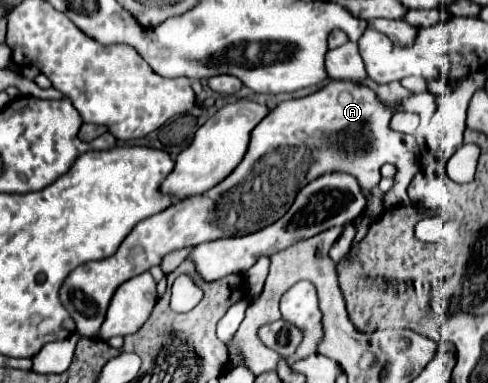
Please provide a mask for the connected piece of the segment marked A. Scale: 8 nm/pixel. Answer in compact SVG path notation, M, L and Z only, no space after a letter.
M336 79L328 81L324 87L320 87L316 93L300 97L300 99L288 99L278 103L252 131L250 147L240 161L240 165L216 187L210 191L178 201L164 209L162 213L156 213L144 221L140 221L132 233L122 241L120 249L114 253L114 257L92 261L86 265L80 265L70 273L66 283L62 285L60 299L70 317L76 323L76 333L82 337L98 337L100 325L106 319L106 309L110 305L110 299L118 285L124 281L136 277L138 273L144 273L152 265L160 265L162 257L174 249L200 245L204 241L214 241L220 237L236 237L236 235L248 235L254 231L264 229L266 225L278 221L294 203L296 193L306 187L310 181L328 175L344 171L348 175L354 175L360 183L360 189L366 195L382 199L382 193L378 189L380 183L380 167L384 163L416 163L416 145L412 135L396 133L390 129L390 119L394 115L394 109L384 103L370 87L358 85L352 81Z

